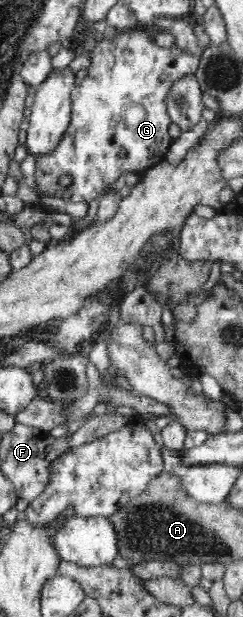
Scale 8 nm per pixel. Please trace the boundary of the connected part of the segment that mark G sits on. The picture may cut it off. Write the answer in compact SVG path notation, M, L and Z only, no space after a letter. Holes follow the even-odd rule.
M142 24L125 28L114 38L99 38L90 57L88 79L73 95L70 131L67 131L57 153L36 160L35 177L43 195L73 203L91 202L105 187L128 171L144 173L155 164L162 163L173 143L169 137L169 127L174 123L168 109L169 95L180 80L194 76L199 66L194 57L189 57L189 52L185 54L185 50L180 48L157 44L157 34ZM65 173L73 175L73 185L69 189L62 189L57 184L58 177Z

